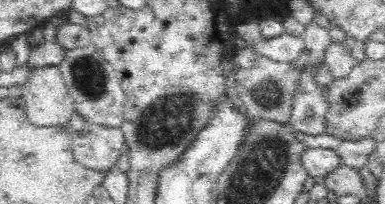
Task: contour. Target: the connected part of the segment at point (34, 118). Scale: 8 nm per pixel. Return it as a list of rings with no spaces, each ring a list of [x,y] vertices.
[[[56,66],[34,67],[23,84],[27,119],[36,126],[65,126],[74,116],[74,99]]]

